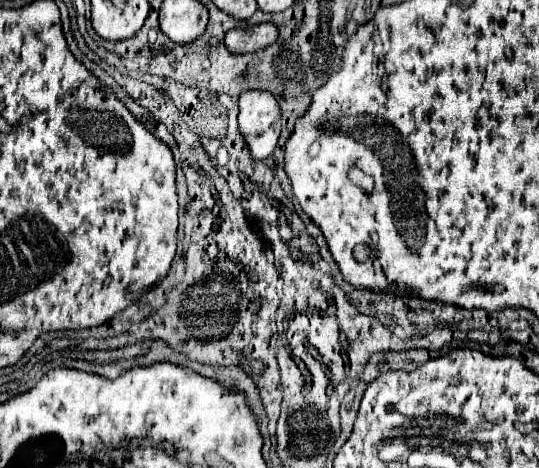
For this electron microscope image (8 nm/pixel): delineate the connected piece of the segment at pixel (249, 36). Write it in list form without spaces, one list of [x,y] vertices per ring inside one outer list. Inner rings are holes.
[[[272,22],[256,24],[252,28],[234,28],[226,32],[224,44],[230,52],[256,52],[260,48],[266,48],[274,44],[278,38],[278,30]]]

